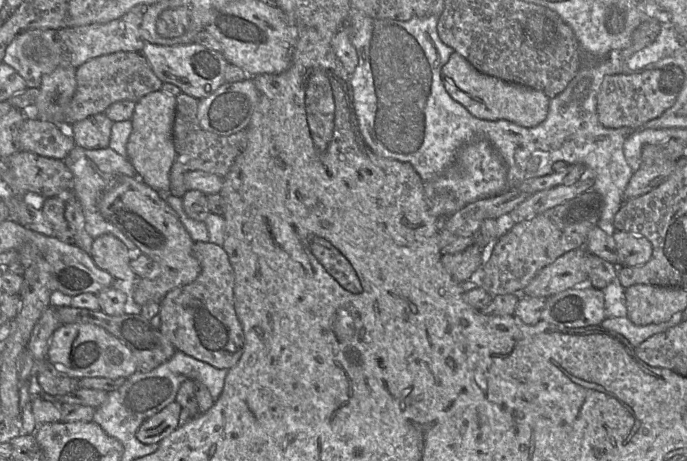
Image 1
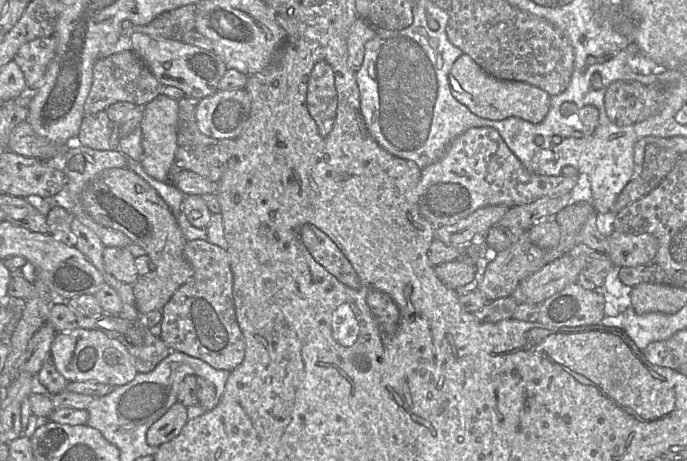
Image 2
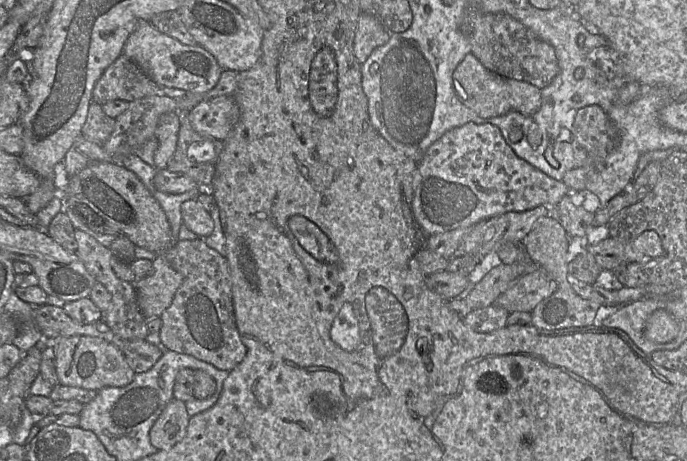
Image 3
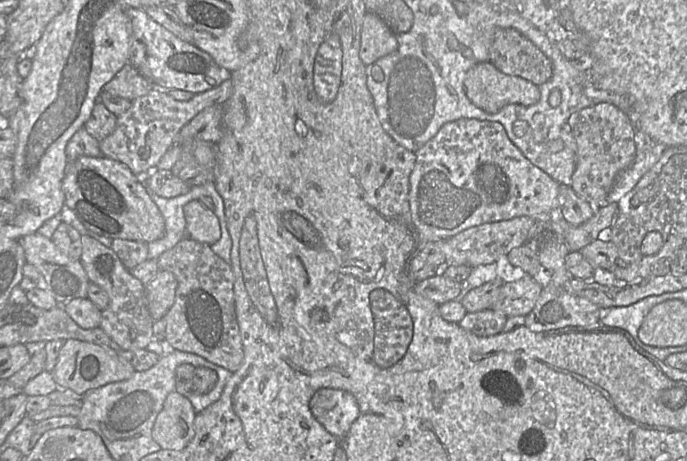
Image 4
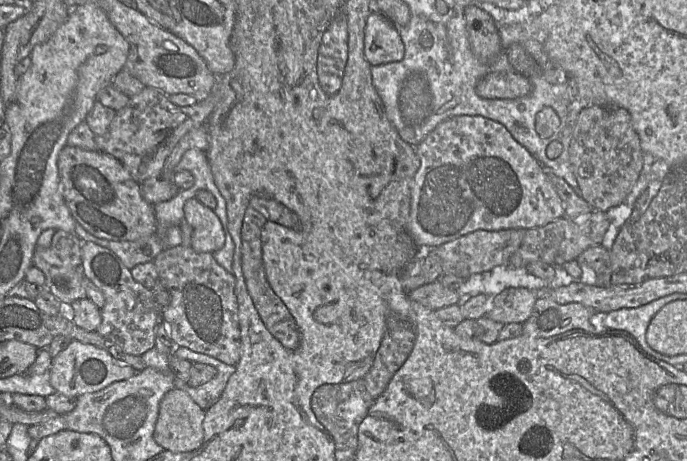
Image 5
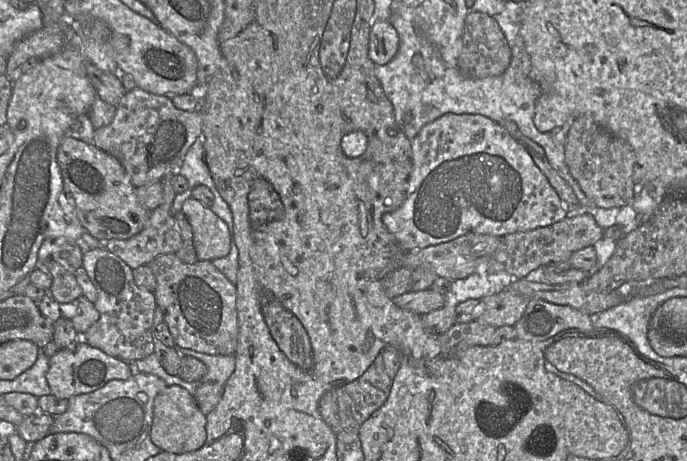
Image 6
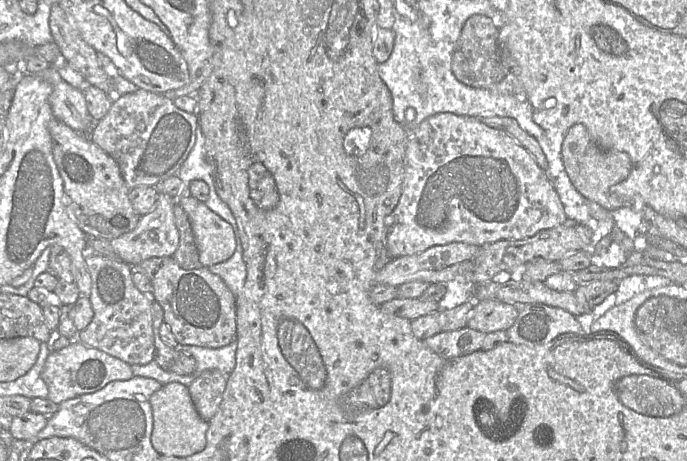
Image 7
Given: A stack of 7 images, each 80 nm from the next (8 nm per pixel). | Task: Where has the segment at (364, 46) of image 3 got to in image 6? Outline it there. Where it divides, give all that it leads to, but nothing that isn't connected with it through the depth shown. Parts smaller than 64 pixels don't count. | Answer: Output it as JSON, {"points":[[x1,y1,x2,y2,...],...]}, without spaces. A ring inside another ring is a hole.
{"points":[[373,21,368,54,375,65,385,65,396,55,399,48,399,36,396,29,388,21]]}

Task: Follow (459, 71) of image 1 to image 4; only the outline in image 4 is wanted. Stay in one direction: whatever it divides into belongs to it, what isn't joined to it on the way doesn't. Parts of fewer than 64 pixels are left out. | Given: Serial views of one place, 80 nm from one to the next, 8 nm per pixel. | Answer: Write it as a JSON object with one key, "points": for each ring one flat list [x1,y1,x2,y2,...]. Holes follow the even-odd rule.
{"points":[[490,62,478,63,467,71,464,90,475,106,488,113,496,113,508,104,531,106,540,99,540,91,535,84,506,75]]}

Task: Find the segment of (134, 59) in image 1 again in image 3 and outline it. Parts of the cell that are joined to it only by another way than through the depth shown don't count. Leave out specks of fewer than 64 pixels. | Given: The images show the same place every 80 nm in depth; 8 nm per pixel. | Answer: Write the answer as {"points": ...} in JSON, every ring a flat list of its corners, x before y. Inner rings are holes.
{"points":[[122,54,96,82,92,102,100,105,117,99,131,102,160,93,162,93,162,87,136,63]]}

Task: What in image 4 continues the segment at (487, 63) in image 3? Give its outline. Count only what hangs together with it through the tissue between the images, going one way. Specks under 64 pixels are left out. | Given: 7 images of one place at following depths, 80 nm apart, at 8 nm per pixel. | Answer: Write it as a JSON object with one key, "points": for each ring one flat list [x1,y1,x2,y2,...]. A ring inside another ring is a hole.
{"points":[[499,28,495,31,489,62,500,72,528,80,537,87,552,75,551,61,513,28]]}

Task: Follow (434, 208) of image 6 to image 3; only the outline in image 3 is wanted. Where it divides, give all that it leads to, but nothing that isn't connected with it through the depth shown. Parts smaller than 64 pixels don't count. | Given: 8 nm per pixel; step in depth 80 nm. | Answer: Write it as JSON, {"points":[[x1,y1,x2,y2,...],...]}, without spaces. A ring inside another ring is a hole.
{"points":[[469,122,444,133,417,163,413,178,412,211,421,229,431,236,471,227,507,212,527,211,541,205,553,208,569,193,570,189,563,181,549,177,519,158,505,142,498,127]]}

